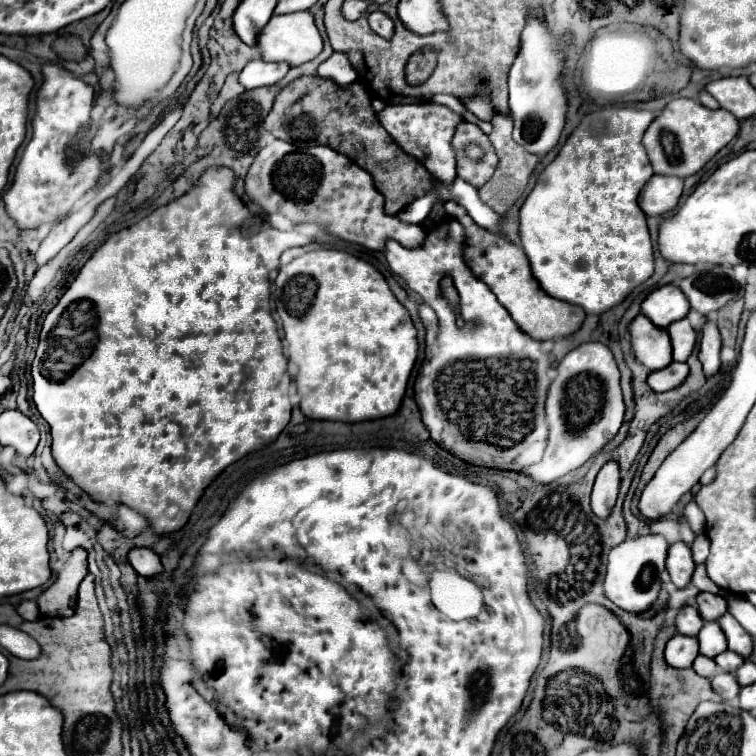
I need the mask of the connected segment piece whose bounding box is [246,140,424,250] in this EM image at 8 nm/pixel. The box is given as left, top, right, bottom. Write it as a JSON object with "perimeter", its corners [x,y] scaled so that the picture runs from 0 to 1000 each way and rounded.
{"perimeter":[[[362,185],[336,209],[325,233],[325,257],[352,280],[370,280],[389,296],[418,294],[439,312],[476,323],[487,331],[505,331],[511,315],[521,315],[540,328],[558,323],[561,304],[550,296],[537,296],[526,286],[508,280],[508,262],[495,249],[489,230],[468,220],[460,206],[418,193],[394,201],[392,193]]]}

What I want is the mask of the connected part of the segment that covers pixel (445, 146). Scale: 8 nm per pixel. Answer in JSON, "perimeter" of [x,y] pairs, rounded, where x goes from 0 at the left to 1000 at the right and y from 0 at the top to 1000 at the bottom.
{"perimeter":[[[558,135],[548,140],[513,140],[505,153],[500,153],[503,164],[511,175],[524,185],[524,190],[542,206],[548,206],[556,217],[563,220],[566,228],[585,233],[585,238],[598,238],[603,230],[603,201],[598,196],[598,183],[606,164],[614,159],[608,151],[598,148],[593,140]]]}

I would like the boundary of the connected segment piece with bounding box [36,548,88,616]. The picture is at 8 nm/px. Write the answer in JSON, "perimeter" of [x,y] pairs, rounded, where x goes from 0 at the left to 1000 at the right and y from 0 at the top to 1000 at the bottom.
{"perimeter":[[[101,725],[85,743],[85,751],[77,757],[74,770],[50,788],[50,807],[58,815],[93,815],[98,807],[98,788],[103,772],[116,759],[114,728]]]}

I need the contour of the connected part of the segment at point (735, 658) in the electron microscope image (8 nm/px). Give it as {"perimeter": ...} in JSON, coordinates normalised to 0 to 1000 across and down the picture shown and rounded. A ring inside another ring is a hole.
{"perimeter":[[[960,860],[960,862],[950,865],[944,873],[947,873],[947,878],[950,878],[958,889],[966,889],[966,892],[971,892],[971,889],[976,886],[976,881],[984,876],[984,870],[976,868],[976,865],[968,862],[968,860]]]}

